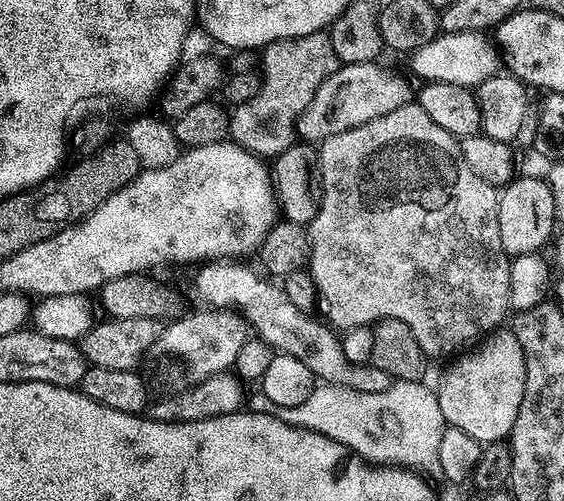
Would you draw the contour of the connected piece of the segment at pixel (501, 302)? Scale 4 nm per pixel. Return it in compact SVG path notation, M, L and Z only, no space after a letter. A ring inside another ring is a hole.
M412 101L401 105L401 109L393 109L393 113L385 113L385 117L373 117L373 121L365 121L365 125L357 125L357 129L345 129L345 133L337 133L323 140L317 147L319 153L319 208L309 225L311 240L311 257L309 274L315 282L315 298L317 311L328 327L339 333L348 333L358 327L374 325L381 319L405 321L409 329L413 329L413 337L417 337L417 345L421 345L424 356L428 360L450 360L464 351L476 346L484 337L500 326L499 323L508 318L511 311L509 301L509 265L512 256L508 255L505 245L501 245L501 224L497 221L500 192L489 181L483 181L473 173L461 157L459 140L454 135L445 133L441 125L429 118L429 113L421 109L418 102Z

